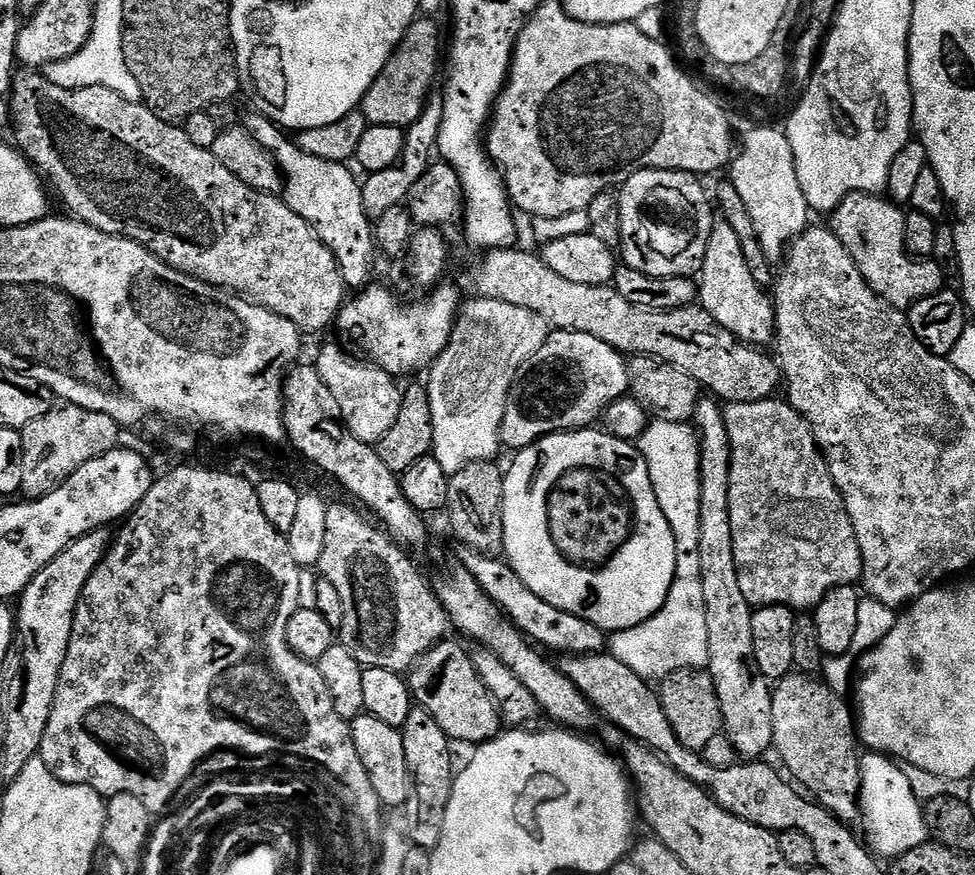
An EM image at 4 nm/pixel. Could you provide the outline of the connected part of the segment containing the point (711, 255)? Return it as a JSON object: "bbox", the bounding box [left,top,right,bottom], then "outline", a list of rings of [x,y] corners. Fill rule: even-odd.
{"bbox":[698,218,776,346],"outline":[[[723,218],[712,221],[710,242],[706,242],[706,258],[698,273],[698,304],[719,322],[720,327],[730,330],[730,334],[737,336],[743,344],[768,346],[773,343],[776,335],[776,306],[773,297],[758,282],[754,282],[754,274],[750,274],[750,266],[746,266],[746,258],[742,258],[742,242],[738,242],[738,234],[734,234],[730,222]]]}

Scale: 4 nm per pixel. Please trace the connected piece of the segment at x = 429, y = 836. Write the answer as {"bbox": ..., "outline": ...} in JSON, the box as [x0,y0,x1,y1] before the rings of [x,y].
{"bbox":[400,706,453,849],"outline":[[[413,706],[410,718],[406,718],[406,726],[400,729],[402,746],[406,749],[406,770],[410,770],[412,796],[408,799],[406,813],[408,821],[402,824],[403,831],[408,837],[409,845],[434,849],[442,838],[442,822],[446,822],[446,806],[452,797],[452,768],[453,741],[434,722],[434,718],[426,709]]]}

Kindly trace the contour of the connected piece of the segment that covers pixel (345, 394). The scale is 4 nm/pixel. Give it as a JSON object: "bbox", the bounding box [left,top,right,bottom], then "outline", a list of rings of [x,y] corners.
{"bbox":[314,343,404,446],"outline":[[[339,343],[336,344],[326,345],[317,354],[316,360],[314,359],[314,366],[318,374],[322,374],[322,382],[326,382],[330,394],[334,394],[350,434],[374,446],[379,440],[386,438],[390,426],[394,426],[394,421],[398,419],[398,410],[402,410],[404,393],[401,385],[396,385],[399,384],[397,377],[376,364],[361,362],[355,355],[345,351]]]}

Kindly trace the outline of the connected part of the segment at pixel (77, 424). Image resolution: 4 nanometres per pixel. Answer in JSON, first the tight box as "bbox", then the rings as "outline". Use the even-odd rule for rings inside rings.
{"bbox":[20,403,122,500],"outline":[[[61,403],[52,408],[50,414],[42,414],[38,422],[30,422],[30,426],[22,429],[22,450],[24,451],[24,472],[20,492],[27,499],[37,500],[50,494],[78,466],[106,454],[111,448],[121,443],[122,429],[110,414],[102,414],[94,410],[84,410],[82,406]]]}

